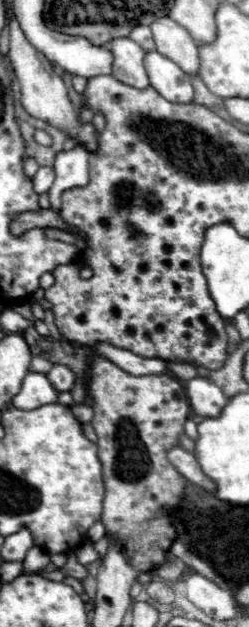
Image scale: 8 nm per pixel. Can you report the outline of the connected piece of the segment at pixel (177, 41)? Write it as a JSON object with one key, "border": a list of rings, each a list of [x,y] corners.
{"border":[[[169,16],[157,18],[151,24],[151,30],[157,50],[183,68],[183,72],[195,76],[199,70],[199,46],[191,34],[183,26],[175,24]]]}

